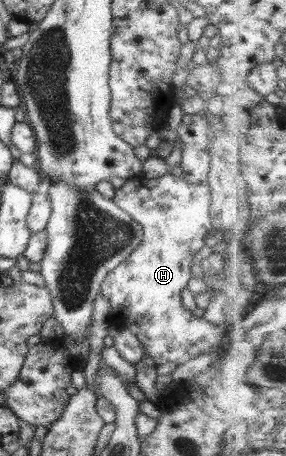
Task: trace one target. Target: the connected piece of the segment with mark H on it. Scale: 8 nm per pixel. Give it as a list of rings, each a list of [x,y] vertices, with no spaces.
[[[170,173],[156,179],[126,179],[122,187],[115,189],[111,201],[124,211],[142,228],[143,237],[137,246],[99,285],[99,293],[109,301],[109,327],[123,328],[133,332],[137,340],[145,347],[146,356],[151,357],[155,365],[172,363],[182,365],[188,359],[209,353],[212,357],[223,349],[226,325],[210,325],[202,318],[194,318],[181,304],[181,291],[193,271],[192,259],[203,247],[212,221],[209,215],[210,187],[207,184],[190,184],[179,176]]]

